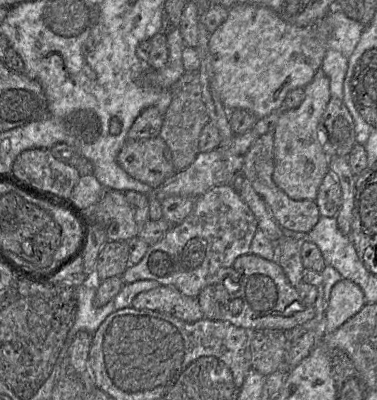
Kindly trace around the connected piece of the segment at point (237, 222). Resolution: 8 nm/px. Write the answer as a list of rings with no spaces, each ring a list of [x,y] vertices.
[[[219,185],[209,189],[200,197],[196,198],[194,207],[191,213],[186,217],[186,219],[178,225],[172,226],[172,228],[155,244],[149,246],[145,256],[142,260],[136,265],[129,265],[125,272],[121,275],[124,284],[130,284],[139,280],[154,280],[159,282],[160,286],[173,286],[177,288],[184,295],[195,297],[199,295],[199,293],[206,287],[212,284],[219,282],[224,276],[229,272],[232,268],[234,261],[241,255],[250,253],[250,247],[252,243],[252,239],[255,233],[258,230],[257,220],[249,208],[249,206],[244,202],[241,198],[238,191],[231,185]]]

